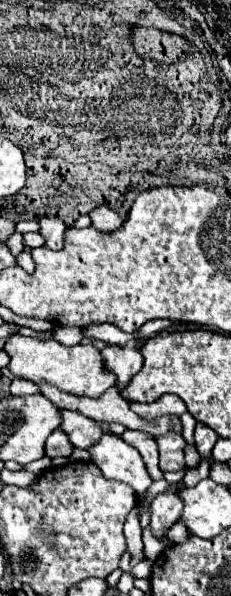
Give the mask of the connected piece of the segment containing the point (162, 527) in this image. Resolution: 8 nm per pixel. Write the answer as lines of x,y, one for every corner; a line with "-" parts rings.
167,491
167,493
161,493
153,499
151,503
151,531
153,535
163,543
163,547
173,547
173,541
167,539
167,533
171,529
171,525
175,525
181,517
181,499
177,497
175,491

